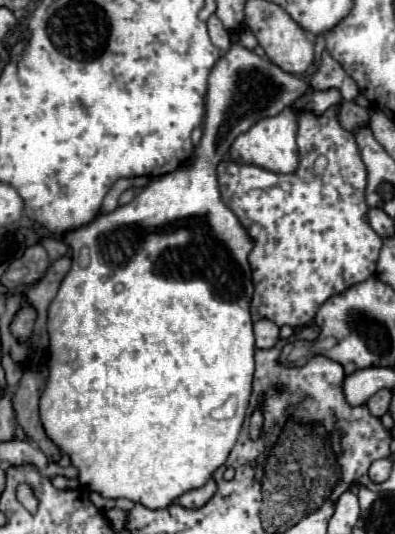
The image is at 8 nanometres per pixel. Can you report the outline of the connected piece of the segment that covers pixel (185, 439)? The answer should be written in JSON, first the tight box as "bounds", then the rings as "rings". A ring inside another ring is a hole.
{"bounds":[40,40,310,508],"rings":[[[236,40],[232,42],[232,48],[216,62],[216,66],[210,72],[208,78],[208,94],[206,94],[206,120],[202,130],[202,140],[194,150],[194,158],[188,166],[182,166],[166,176],[154,178],[148,182],[148,186],[142,188],[140,194],[134,196],[130,204],[118,206],[110,214],[100,214],[92,224],[68,232],[64,241],[70,248],[83,247],[88,244],[88,256],[82,256],[83,262],[72,262],[70,272],[60,284],[60,290],[50,302],[48,310],[48,334],[50,334],[50,360],[48,360],[48,380],[46,388],[40,396],[40,420],[44,424],[46,434],[50,440],[70,456],[72,464],[78,468],[80,484],[88,486],[94,492],[100,492],[104,498],[128,498],[132,502],[140,502],[146,508],[166,508],[172,500],[180,498],[184,492],[192,488],[200,488],[216,468],[220,468],[230,450],[234,448],[240,429],[246,418],[248,398],[252,392],[254,374],[254,332],[253,321],[250,318],[250,296],[254,292],[252,286],[252,274],[248,264],[248,254],[254,246],[252,238],[242,230],[242,224],[232,214],[232,210],[222,202],[220,190],[218,190],[218,178],[216,168],[218,162],[222,162],[238,134],[244,134],[254,126],[254,122],[276,116],[284,108],[292,106],[296,98],[300,98],[310,86],[280,70],[276,64],[272,64],[268,58],[256,56],[252,50],[246,50]],[[106,234],[106,244],[100,248],[100,237]]]}

